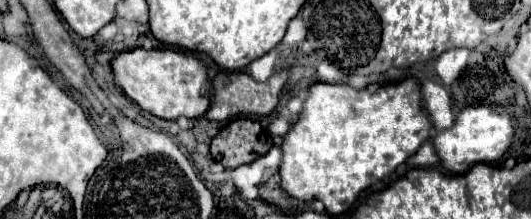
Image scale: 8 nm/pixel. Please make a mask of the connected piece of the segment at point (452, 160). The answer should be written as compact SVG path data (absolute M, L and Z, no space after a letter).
M479 105L479 107L465 107L459 111L455 125L447 131L441 131L433 137L433 145L443 167L451 173L465 173L477 163L495 163L499 161L509 147L513 145L515 127L511 117L499 109L497 105Z

